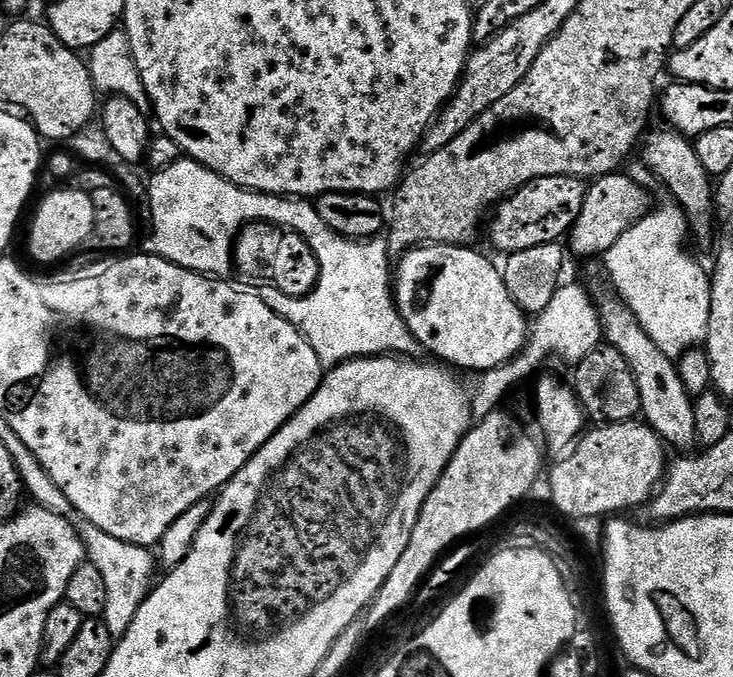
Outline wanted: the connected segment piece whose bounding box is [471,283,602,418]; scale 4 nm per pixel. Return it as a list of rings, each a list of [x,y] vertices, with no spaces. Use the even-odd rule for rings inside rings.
[[[565,283],[554,294],[554,298],[550,298],[550,306],[546,306],[546,310],[542,310],[531,321],[524,351],[515,360],[509,360],[507,364],[500,364],[488,372],[479,373],[477,380],[480,381],[476,384],[476,392],[474,388],[471,393],[473,417],[483,418],[497,411],[503,405],[500,403],[507,398],[508,391],[523,380],[531,381],[537,375],[535,372],[551,356],[557,356],[560,360],[569,360],[569,365],[575,366],[582,358],[586,358],[586,354],[600,347],[601,343],[600,314],[593,297],[590,292],[588,296],[587,290],[582,285]]]

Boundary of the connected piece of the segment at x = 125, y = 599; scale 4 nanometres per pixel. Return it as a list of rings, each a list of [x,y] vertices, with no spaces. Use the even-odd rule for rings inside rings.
[[[81,519],[78,531],[84,538],[87,563],[98,566],[103,580],[106,581],[106,610],[102,619],[112,636],[122,637],[126,634],[126,630],[130,630],[134,614],[138,614],[142,602],[154,587],[154,581],[157,579],[157,557],[147,548],[122,542],[118,538],[110,538],[110,534],[98,530],[98,526],[94,526],[89,520]]]

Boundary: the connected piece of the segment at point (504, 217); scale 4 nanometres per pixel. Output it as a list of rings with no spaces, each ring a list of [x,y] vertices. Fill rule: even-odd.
[[[539,176],[496,205],[488,236],[503,254],[525,252],[534,250],[534,246],[563,241],[584,209],[587,193],[588,184],[579,176]]]

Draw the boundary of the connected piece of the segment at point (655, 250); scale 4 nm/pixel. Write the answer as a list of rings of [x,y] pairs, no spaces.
[[[675,202],[667,203],[660,209],[657,207],[649,211],[648,215],[642,217],[633,228],[626,230],[626,234],[622,234],[622,238],[618,238],[618,242],[614,242],[614,246],[610,246],[610,250],[604,253],[602,263],[608,271],[609,278],[612,279],[611,287],[616,295],[628,303],[630,310],[634,310],[646,334],[650,334],[650,338],[658,342],[658,350],[662,350],[662,354],[678,358],[692,348],[701,347],[708,337],[712,281],[709,269],[704,269],[684,249],[684,243],[690,240],[690,229],[684,216],[684,209]]]

